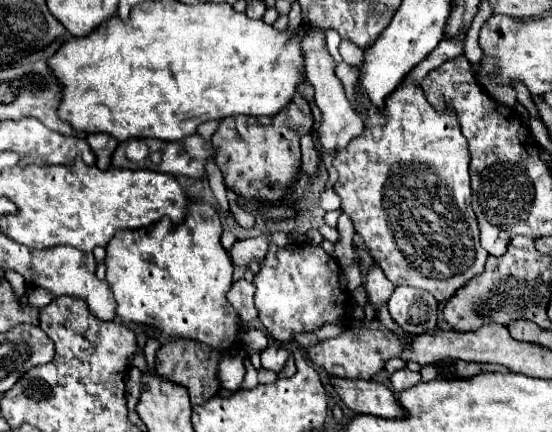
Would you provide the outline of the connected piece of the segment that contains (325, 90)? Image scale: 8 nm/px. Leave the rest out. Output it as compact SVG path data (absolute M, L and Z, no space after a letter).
M306 30L304 38L302 38L302 50L304 50L304 64L308 70L308 82L314 86L316 94L316 106L322 112L322 124L318 128L318 142L320 142L320 150L322 152L336 152L336 150L344 150L344 146L350 144L350 140L362 136L364 132L364 120L354 112L354 108L350 106L350 102L346 100L342 82L336 78L334 74L334 60L328 54L326 46L324 46L324 34L322 30Z

